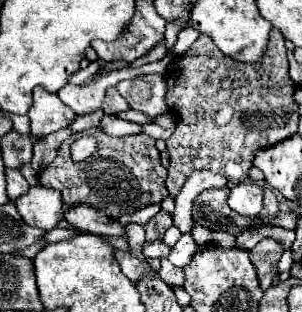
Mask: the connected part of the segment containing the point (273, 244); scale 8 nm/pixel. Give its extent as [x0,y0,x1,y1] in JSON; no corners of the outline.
[252,238,284,290]

